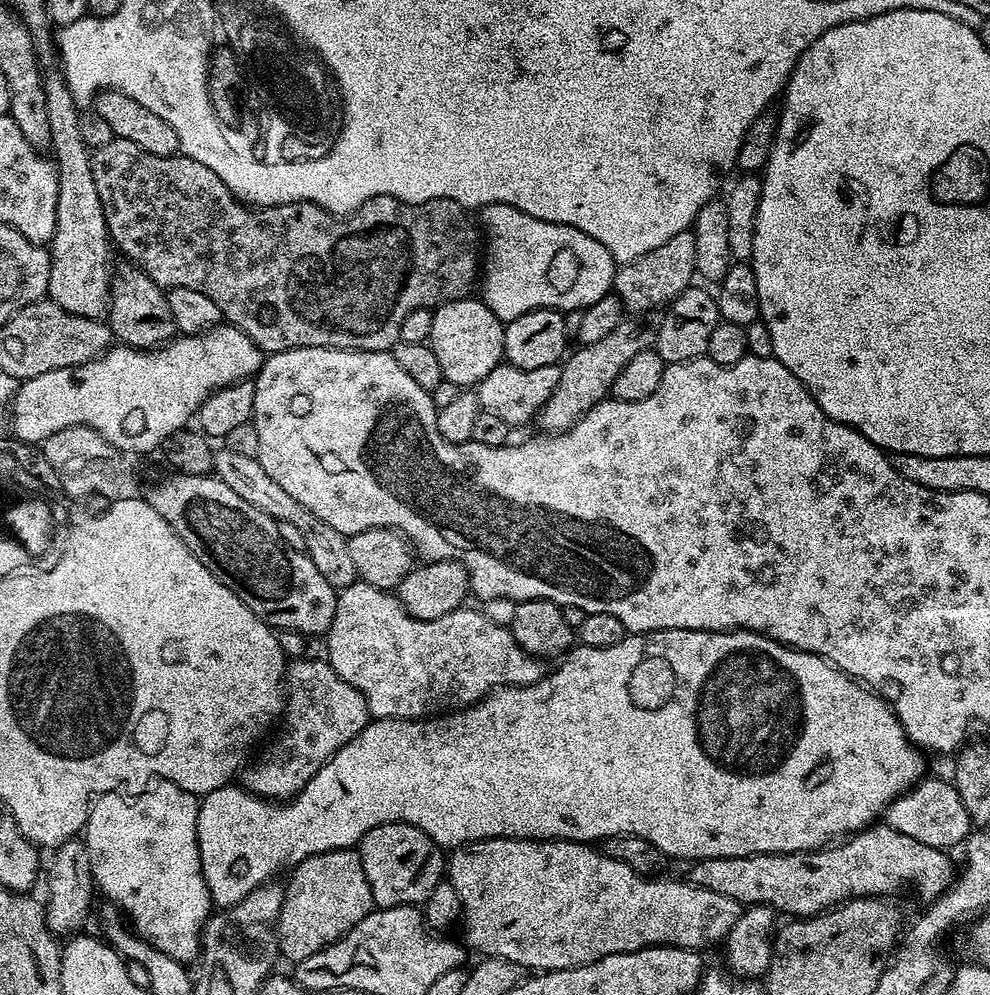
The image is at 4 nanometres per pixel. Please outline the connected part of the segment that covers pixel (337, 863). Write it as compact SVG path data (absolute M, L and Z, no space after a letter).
M355 847L311 853L291 869L290 875L274 933L280 941L280 956L289 962L318 954L374 910L370 882L366 882L366 870L362 870L362 858Z

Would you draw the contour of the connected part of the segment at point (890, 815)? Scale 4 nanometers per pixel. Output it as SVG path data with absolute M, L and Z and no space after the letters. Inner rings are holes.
M925 778L908 791L899 796L888 807L886 823L898 834L906 834L906 838L914 838L914 842L922 842L926 846L952 850L952 847L963 845L967 841L974 825L966 806L962 804L958 790L947 779L931 780Z

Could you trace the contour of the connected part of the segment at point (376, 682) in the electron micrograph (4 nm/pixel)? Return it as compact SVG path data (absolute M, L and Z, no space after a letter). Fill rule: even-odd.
M357 578L350 586L346 586L337 591L334 618L332 619L332 625L328 627L326 633L326 641L328 640L326 659L328 665L338 674L338 678L350 682L350 686L354 686L354 690L358 690L362 694L362 698L366 698L369 717L377 720L423 721L425 718L448 714L453 710L474 706L480 700L483 700L490 692L504 690L509 686L520 688L523 684L539 684L541 680L545 679L545 661L526 654L526 650L522 650L522 646L518 646L518 642L514 642L514 634L512 633L511 627L503 628L502 626L498 626L498 622L490 622L490 618L483 616L475 607L468 607L469 606L461 606L456 608L450 614L442 614L442 618L419 620L410 615L410 613L400 605L399 599L397 599L391 591L383 588L375 588L373 584L367 584L364 580Z

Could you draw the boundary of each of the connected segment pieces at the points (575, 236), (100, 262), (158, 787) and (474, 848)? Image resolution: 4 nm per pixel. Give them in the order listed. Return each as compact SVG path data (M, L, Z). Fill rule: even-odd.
M487 204L479 209L478 224L482 229L482 299L502 321L522 318L530 310L555 308L565 314L589 308L598 298L613 291L618 261L590 234L582 234L574 226L562 226L558 222L542 222L509 204Z
M45 71L44 89L52 139L50 152L58 174L58 210L54 234L50 241L52 261L47 299L70 314L104 320L108 315L110 302L114 245L108 235L108 223L102 210L102 198L98 198L98 186L94 186L90 149L86 142L82 142L82 133L78 131L81 109L66 86L63 72Z
M160 780L132 795L115 791L96 797L82 833L84 845L88 847L93 885L99 891L101 888L107 899L120 908L137 935L170 958L183 962L201 955L204 924L214 912L198 846L199 809L197 796L182 790L182 786L174 786L174 782Z
M490 836L477 838L470 844L462 844L451 849L446 860L446 876L450 883L458 890L458 898L462 902L463 939L467 947L472 948L484 958L514 962L521 970L535 970L541 972L557 972L567 968L577 968L598 962L614 954L637 952L643 948L691 948L704 950L707 944L718 945L730 934L742 911L742 906L734 898L726 898L726 894L714 894L714 890L700 888L687 879L681 880L648 880L647 875L635 872L626 862L618 862L610 858L599 847L591 848L591 843L581 842L576 838L517 838L514 836Z

